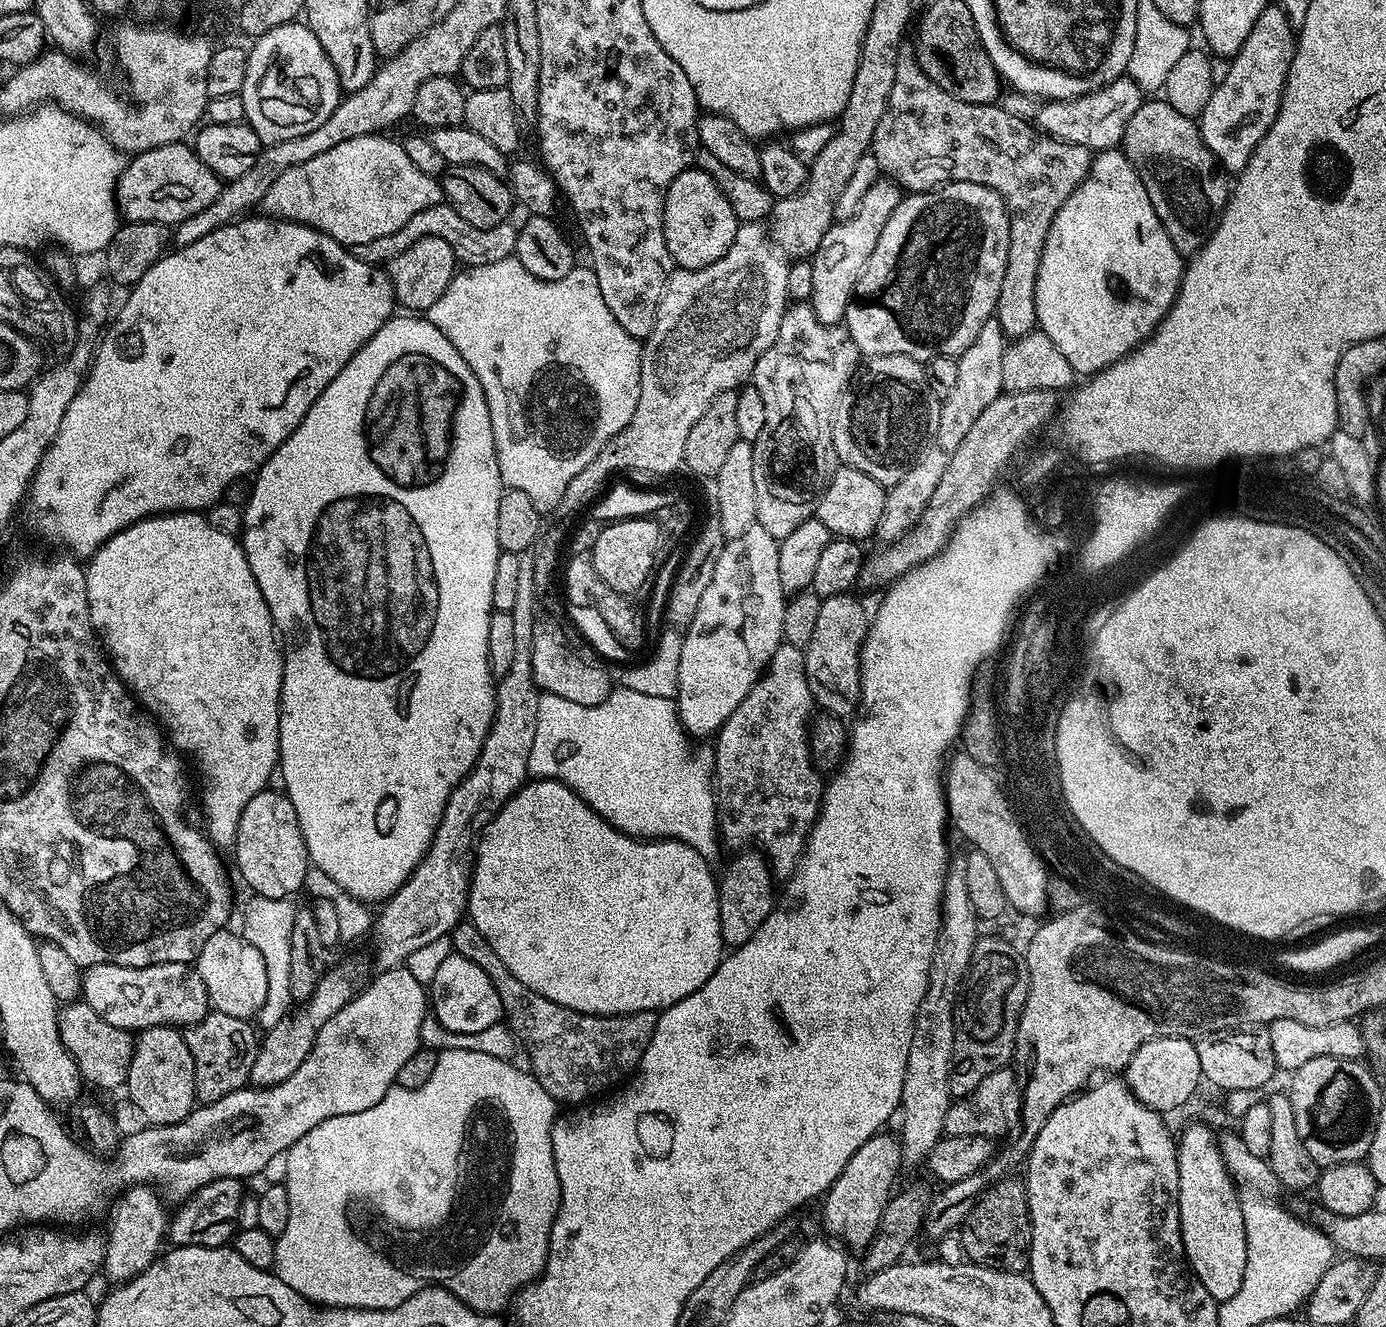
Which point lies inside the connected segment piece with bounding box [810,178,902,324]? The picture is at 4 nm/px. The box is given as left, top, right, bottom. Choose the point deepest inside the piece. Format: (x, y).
(838, 264)

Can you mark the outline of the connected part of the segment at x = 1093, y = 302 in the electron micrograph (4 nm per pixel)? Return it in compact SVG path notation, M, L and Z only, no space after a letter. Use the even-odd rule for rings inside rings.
M1119 147L1105 148L1095 153L1092 161L1092 170L1088 177L1066 198L1062 210L1054 218L1050 226L1050 234L1046 236L1046 246L1042 252L1042 262L1038 268L1038 282L1036 283L1036 323L1039 331L1045 332L1062 350L1066 357L1066 362L1081 377L1087 378L1103 368L1109 368L1114 362L1118 362L1127 352L1132 352L1143 340L1155 332L1158 325L1164 321L1166 314L1172 309L1172 303L1176 300L1176 295L1180 289L1180 279L1184 277L1185 261L1182 259L1179 250L1174 246L1170 234L1162 226L1158 214L1154 210L1154 202L1146 190L1146 186L1140 177L1140 171L1128 161L1128 156Z

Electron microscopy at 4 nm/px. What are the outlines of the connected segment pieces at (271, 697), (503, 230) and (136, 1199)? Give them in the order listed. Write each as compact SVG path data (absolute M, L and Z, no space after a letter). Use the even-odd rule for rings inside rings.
M196 510L148 516L129 528L123 528L121 532L115 532L87 561L84 577L86 598L90 602L92 629L96 631L116 675L137 701L155 717L159 727L166 733L171 747L196 763L196 768L200 771L200 792L204 795L203 831L217 849L231 849L236 842L238 822L242 818L242 810L246 810L246 802L250 802L254 794L267 789L270 770L280 758L280 691L284 681L282 644L281 641L276 641L276 625L273 624L272 615L266 606L266 598L262 598L262 590L258 590L258 582L254 582L250 562L246 562L243 543L237 537L214 530L207 515Z
M441 202L422 210L422 214L414 214L402 230L394 230L394 234L386 234L383 238L374 238L374 242L355 245L356 259L361 260L366 266L387 266L391 260L398 258L398 254L406 254L414 242L422 238L437 236L446 238L450 250L454 250L457 261L461 265L473 268L474 266L486 266L490 262L502 262L502 258L513 255L516 250L517 225L505 222L493 228L479 228L470 226L458 210L454 210L447 202Z
M129 1186L115 1197L111 1205L112 1217L108 1220L106 1231L102 1272L113 1280L113 1285L119 1286L126 1280L132 1280L158 1258L160 1239L165 1239L170 1216L167 1211L164 1213L165 1201L158 1192L156 1197L156 1192L157 1189L152 1186Z

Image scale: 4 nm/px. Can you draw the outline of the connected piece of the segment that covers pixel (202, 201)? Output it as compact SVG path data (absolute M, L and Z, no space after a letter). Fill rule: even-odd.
M191 143L167 144L151 148L145 152L137 152L127 161L120 180L116 183L116 207L125 221L133 224L142 222L154 222L155 224L167 224L175 226L181 224L186 218L194 218L198 210L206 210L214 198L218 198L222 181L219 176L206 166L196 153Z

